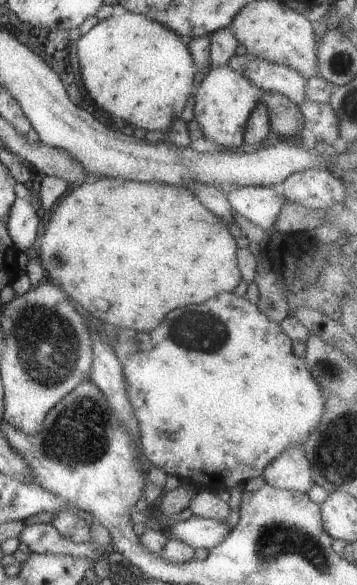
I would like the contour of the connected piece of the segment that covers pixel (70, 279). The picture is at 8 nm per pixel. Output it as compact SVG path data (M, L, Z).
M99 177L73 186L73 190L60 200L54 208L54 214L50 216L50 222L44 230L44 235L37 246L38 258L42 260L43 267L47 272L47 280L56 282L64 288L64 292L76 300L86 312L99 320L101 323L109 324L114 328L126 327L137 331L151 331L156 328L162 318L180 306L205 305L213 301L216 295L232 293L232 290L243 280L237 263L236 240L230 233L226 224L216 213L210 212L204 203L188 187L175 187L162 183L143 183L140 181L129 181L120 177Z

